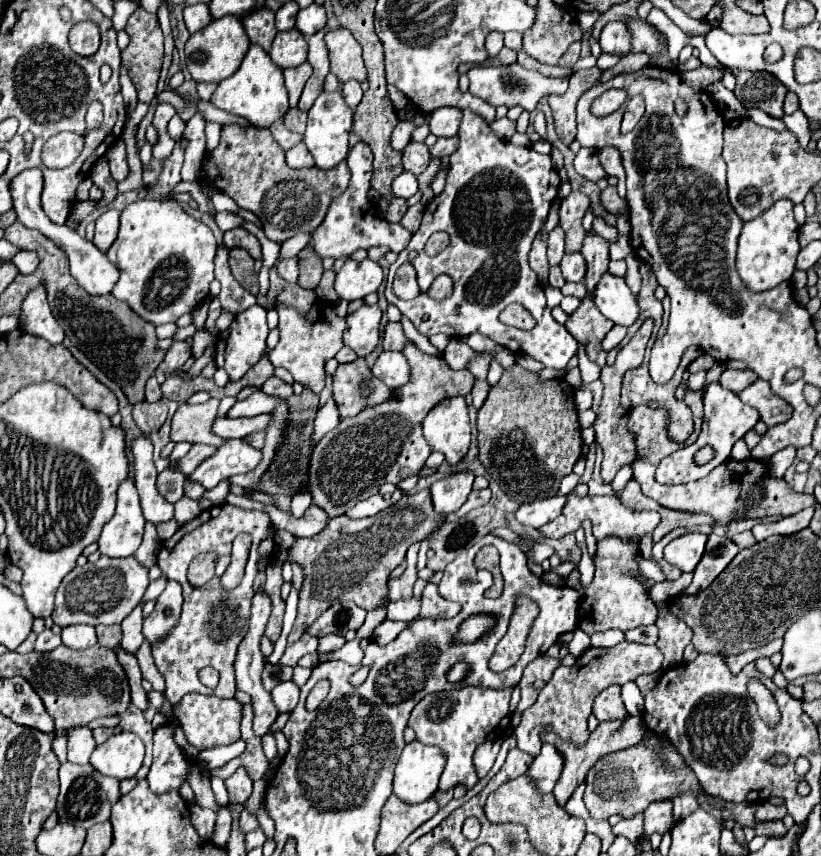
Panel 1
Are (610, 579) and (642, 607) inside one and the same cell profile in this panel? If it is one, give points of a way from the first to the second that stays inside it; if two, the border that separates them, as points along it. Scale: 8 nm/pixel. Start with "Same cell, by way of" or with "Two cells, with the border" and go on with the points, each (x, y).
Same cell, by way of (622, 598)

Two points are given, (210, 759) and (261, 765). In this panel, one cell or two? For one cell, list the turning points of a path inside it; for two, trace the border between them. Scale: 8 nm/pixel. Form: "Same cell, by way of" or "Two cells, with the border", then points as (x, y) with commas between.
Two cells, with the border (209, 771), (219, 767), (223, 767), (229, 761), (241, 756), (245, 752), (246, 742), (241, 738)

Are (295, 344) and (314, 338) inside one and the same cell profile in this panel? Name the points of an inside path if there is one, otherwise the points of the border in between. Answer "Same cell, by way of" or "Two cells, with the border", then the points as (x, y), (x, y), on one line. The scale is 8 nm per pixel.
Same cell, by way of (305, 342)

